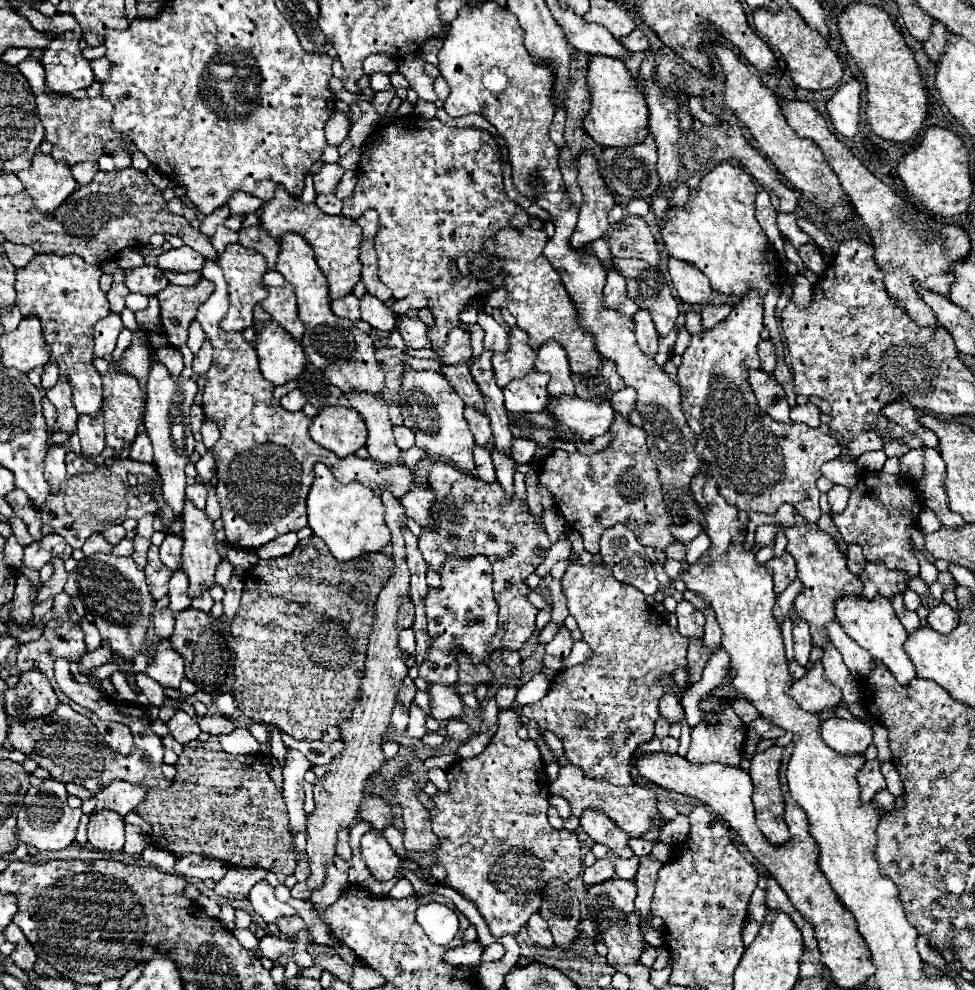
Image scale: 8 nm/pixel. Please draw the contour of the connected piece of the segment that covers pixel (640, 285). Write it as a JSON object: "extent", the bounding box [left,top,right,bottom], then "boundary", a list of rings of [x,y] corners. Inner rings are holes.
{"extent":[614,258,678,336],"boundary":[[[614,258],[616,270],[626,278],[628,296],[640,306],[650,310],[660,336],[666,336],[678,318],[678,302],[672,296],[662,272],[652,270],[644,260]]]}

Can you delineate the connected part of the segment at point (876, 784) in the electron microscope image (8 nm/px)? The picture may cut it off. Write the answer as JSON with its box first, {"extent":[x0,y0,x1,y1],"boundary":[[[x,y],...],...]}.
{"extent":[856,760,886,802],"boundary":[[[878,760],[864,762],[864,766],[856,774],[856,780],[858,780],[860,790],[862,790],[862,794],[860,794],[862,802],[870,802],[876,792],[886,788],[886,782],[884,782],[884,776],[880,772],[880,762]]]}

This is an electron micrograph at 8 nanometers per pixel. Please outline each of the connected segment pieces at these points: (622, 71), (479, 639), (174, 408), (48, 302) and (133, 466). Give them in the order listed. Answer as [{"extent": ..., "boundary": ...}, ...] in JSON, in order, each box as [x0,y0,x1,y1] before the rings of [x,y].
[{"extent":[584,56,650,148],"boundary":[[[592,56],[588,66],[588,86],[592,94],[592,108],[584,118],[584,130],[594,142],[604,148],[626,148],[634,142],[638,144],[650,134],[646,100],[644,96],[640,96],[640,92],[636,92],[636,84],[632,84],[632,74],[622,60]]]},{"extent":[418,556,498,686],"boundary":[[[448,556],[442,566],[440,578],[442,586],[438,590],[430,590],[426,596],[428,634],[432,638],[432,648],[428,650],[424,664],[418,668],[418,676],[426,682],[452,686],[458,680],[456,660],[450,658],[450,652],[454,648],[462,648],[464,652],[468,652],[474,664],[490,660],[490,654],[486,652],[486,642],[490,642],[496,632],[498,604],[492,594],[492,564],[484,556]]]},{"extent":[144,348,198,516],"boundary":[[[150,348],[150,374],[146,384],[146,414],[144,424],[146,432],[154,446],[154,464],[162,478],[162,492],[166,504],[180,516],[184,508],[184,488],[186,488],[186,474],[184,466],[188,462],[188,454],[194,452],[194,436],[190,432],[190,408],[194,396],[198,392],[194,378],[172,376],[162,362],[156,360],[154,348]]]},{"extent":[16,254,110,416],"boundary":[[[36,254],[24,268],[16,270],[16,306],[24,316],[36,314],[42,322],[42,332],[46,344],[52,348],[50,358],[58,362],[58,368],[62,374],[68,374],[70,386],[74,390],[74,406],[78,414],[98,416],[102,406],[102,380],[100,372],[92,364],[92,328],[94,324],[110,314],[110,304],[106,300],[106,294],[100,290],[98,280],[102,272],[98,266],[86,264],[80,256],[56,256],[56,254]]]},{"extent":[40,452,156,548],"boundary":[[[74,452],[66,454],[66,468],[68,468],[68,476],[64,480],[64,484],[60,486],[60,492],[56,496],[48,496],[48,500],[44,502],[44,508],[40,508],[40,518],[42,522],[50,524],[54,528],[56,534],[60,534],[62,538],[66,538],[66,542],[72,548],[82,548],[82,542],[96,532],[102,532],[102,526],[112,526],[112,524],[122,524],[128,518],[142,518],[144,514],[148,514],[148,508],[142,504],[134,504],[132,494],[128,488],[128,476],[156,476],[156,468],[152,464],[142,464],[142,462],[134,462],[130,458],[122,460],[116,458],[110,466],[108,464],[94,464]]]}]

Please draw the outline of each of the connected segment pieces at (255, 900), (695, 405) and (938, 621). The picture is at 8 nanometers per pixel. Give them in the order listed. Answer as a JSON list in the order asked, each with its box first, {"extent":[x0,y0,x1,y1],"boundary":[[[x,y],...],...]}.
[{"extent":[248,880,294,924],"boundary":[[[260,880],[260,884],[252,886],[248,900],[250,900],[254,912],[260,914],[262,920],[268,924],[276,922],[276,918],[280,918],[280,916],[292,916],[294,914],[292,906],[288,906],[286,902],[280,902],[274,896],[274,888],[266,880]]]},{"extent":[678,290,840,522],"boundary":[[[754,290],[742,296],[742,300],[732,308],[732,312],[718,324],[718,328],[704,330],[692,336],[690,346],[682,354],[682,364],[678,368],[678,386],[682,390],[682,408],[686,420],[696,434],[696,452],[710,466],[714,478],[718,480],[720,496],[744,512],[776,514],[776,510],[788,502],[808,520],[818,522],[822,510],[818,506],[820,492],[816,480],[822,476],[820,466],[836,456],[840,456],[840,444],[824,434],[820,428],[810,428],[796,422],[776,422],[764,414],[754,396],[746,396],[748,390],[748,370],[758,368],[756,346],[762,332],[762,298]]]},{"extent":[926,604,958,634],"boundary":[[[938,604],[936,608],[930,610],[926,620],[940,634],[950,634],[958,626],[958,612],[952,610],[948,604]]]}]

